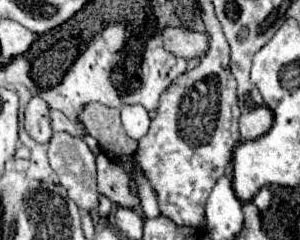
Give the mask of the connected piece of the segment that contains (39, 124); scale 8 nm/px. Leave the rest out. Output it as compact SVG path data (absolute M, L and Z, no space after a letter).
M39 96L31 98L25 108L25 130L39 144L47 144L53 134L53 130L49 126L47 112L49 112L49 106Z

